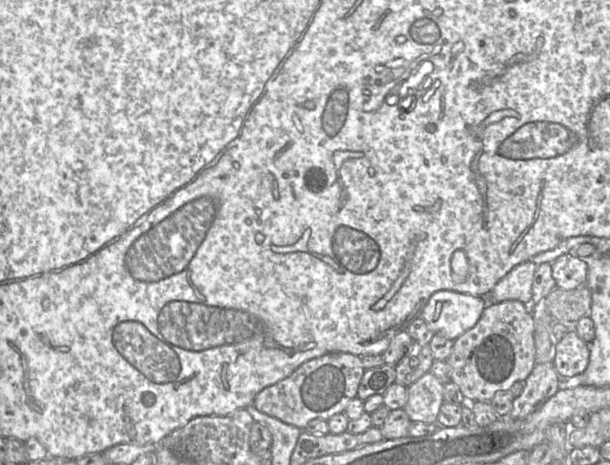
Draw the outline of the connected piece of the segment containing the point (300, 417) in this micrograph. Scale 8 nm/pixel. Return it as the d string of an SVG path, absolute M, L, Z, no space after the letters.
M328 353L302 363L286 378L262 389L253 405L262 413L305 430L313 419L328 421L332 416L344 413L349 402L357 396L364 371L358 355Z

